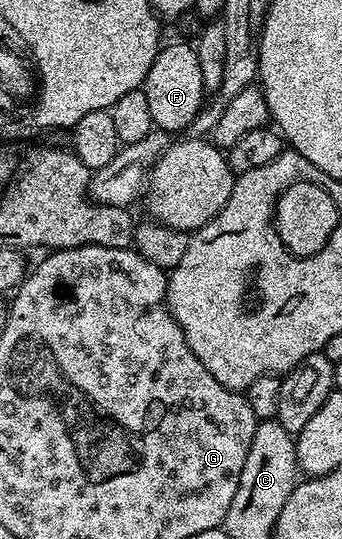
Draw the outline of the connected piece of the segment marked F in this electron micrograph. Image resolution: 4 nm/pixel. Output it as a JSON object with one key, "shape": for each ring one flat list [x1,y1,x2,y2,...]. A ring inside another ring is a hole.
{"shape":[[166,43,157,53,155,62,151,62,151,70,147,70,143,91,147,94,154,129,166,134,181,132,184,128,186,131,192,125,193,119,201,113,207,100,203,70,199,70,196,47,192,43]]}

